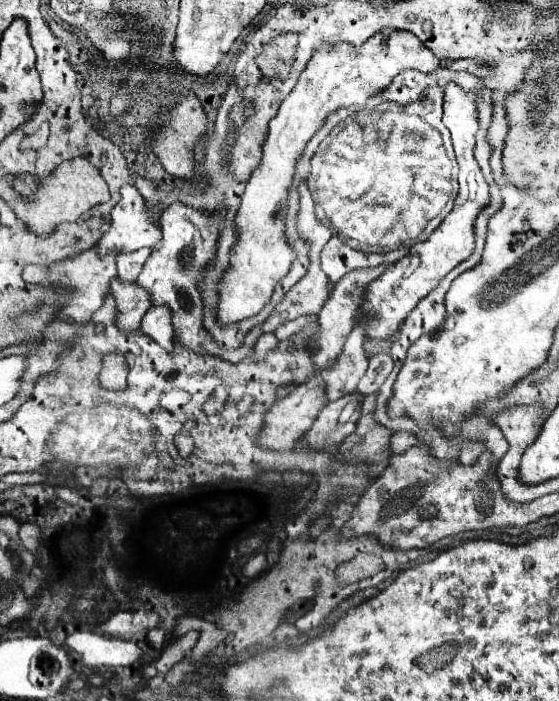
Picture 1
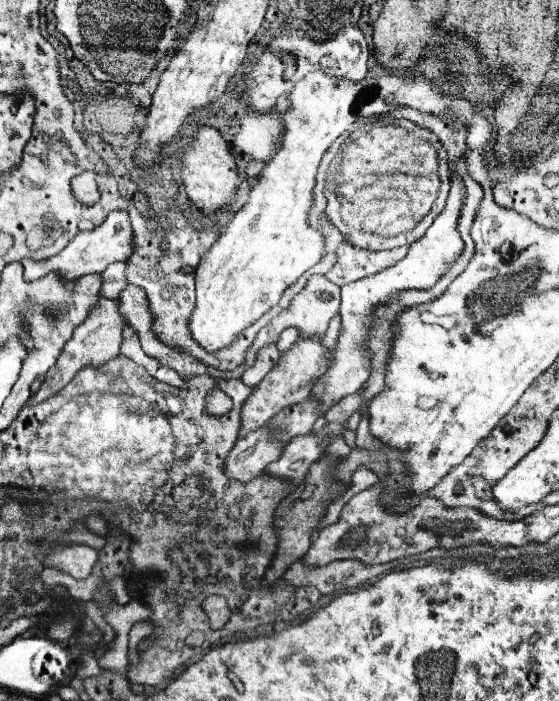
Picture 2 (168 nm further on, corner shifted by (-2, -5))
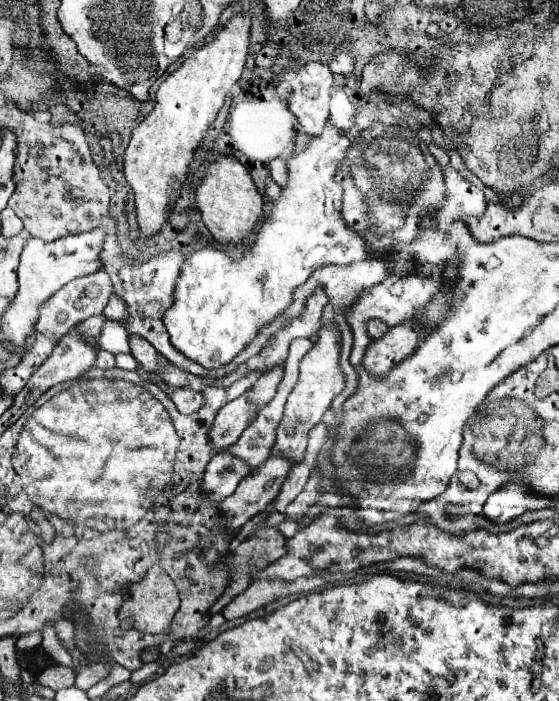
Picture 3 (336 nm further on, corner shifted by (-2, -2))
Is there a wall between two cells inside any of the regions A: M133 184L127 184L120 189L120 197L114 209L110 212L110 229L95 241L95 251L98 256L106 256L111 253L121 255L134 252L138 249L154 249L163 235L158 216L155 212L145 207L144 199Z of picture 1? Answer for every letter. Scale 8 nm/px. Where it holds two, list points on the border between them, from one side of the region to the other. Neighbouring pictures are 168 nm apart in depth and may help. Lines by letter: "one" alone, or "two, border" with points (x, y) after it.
A: one

